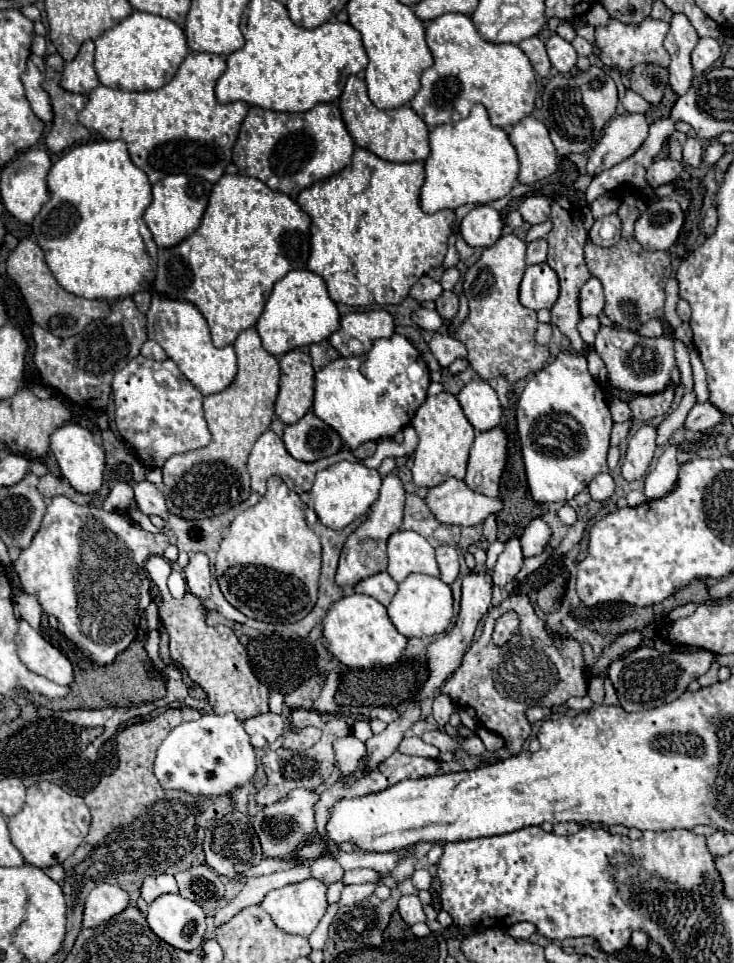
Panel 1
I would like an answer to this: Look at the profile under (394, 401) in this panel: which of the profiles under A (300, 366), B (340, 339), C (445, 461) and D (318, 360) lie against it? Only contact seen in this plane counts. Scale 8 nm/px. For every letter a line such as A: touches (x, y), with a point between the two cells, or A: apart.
A: touches (313, 390)
B: touches (370, 348)
C: touches (417, 409)
D: touches (328, 364)

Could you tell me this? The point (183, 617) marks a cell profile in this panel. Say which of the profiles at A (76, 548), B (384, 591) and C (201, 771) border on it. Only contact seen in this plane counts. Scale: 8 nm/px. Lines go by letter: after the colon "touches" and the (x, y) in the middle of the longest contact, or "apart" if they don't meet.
A: touches (147, 571)
B: apart
C: touches (231, 712)

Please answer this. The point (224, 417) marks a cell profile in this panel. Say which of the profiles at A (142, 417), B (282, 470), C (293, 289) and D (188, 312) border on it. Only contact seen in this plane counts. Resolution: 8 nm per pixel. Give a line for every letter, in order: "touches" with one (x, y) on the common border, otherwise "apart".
A: touches (196, 448)
B: touches (248, 458)
C: touches (263, 345)
D: touches (235, 375)

